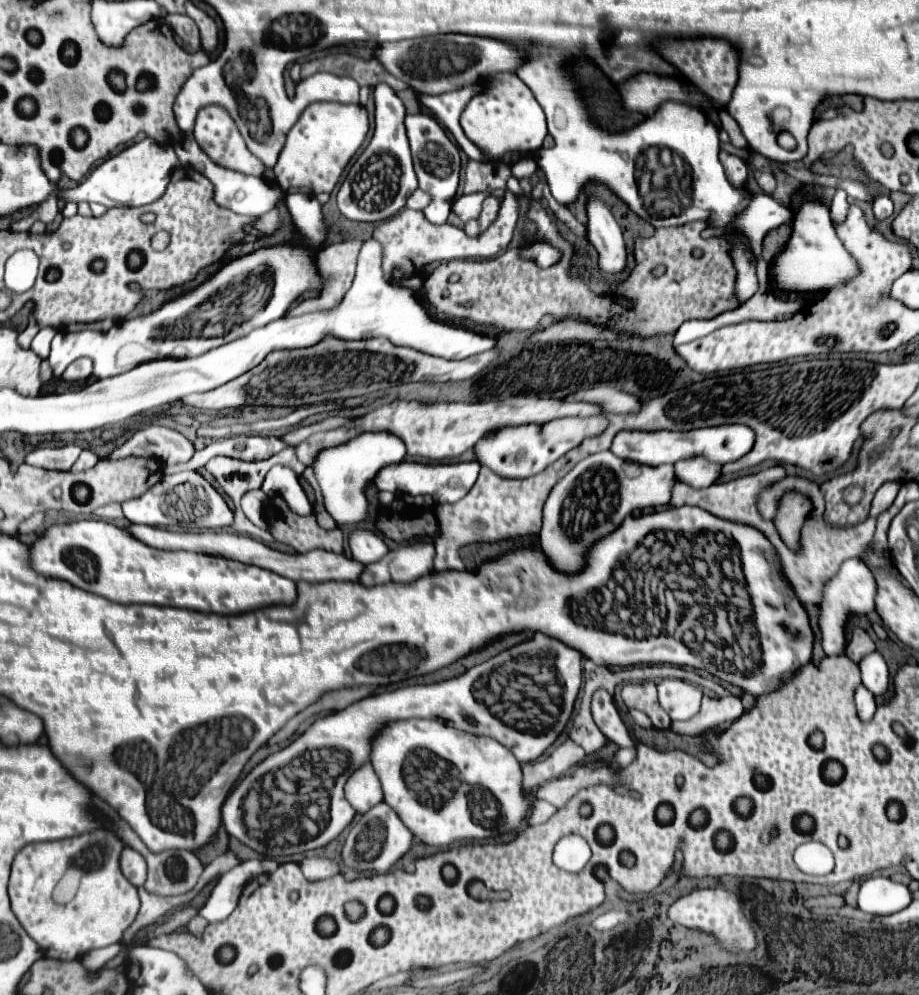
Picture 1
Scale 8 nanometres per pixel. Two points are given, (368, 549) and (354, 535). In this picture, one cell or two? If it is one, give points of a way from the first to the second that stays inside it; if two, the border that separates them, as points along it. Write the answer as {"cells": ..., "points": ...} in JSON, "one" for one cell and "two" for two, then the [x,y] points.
{"cells":"one","points":[[362,544]]}

